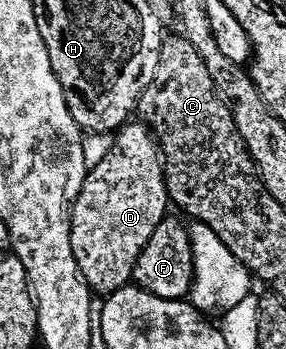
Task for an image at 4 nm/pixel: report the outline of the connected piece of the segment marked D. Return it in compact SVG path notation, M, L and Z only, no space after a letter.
M126 123L112 134L113 146L86 172L69 215L69 238L77 270L94 294L108 295L130 284L135 259L139 259L151 231L167 216L165 205L170 204L161 150L148 125L133 124Z

